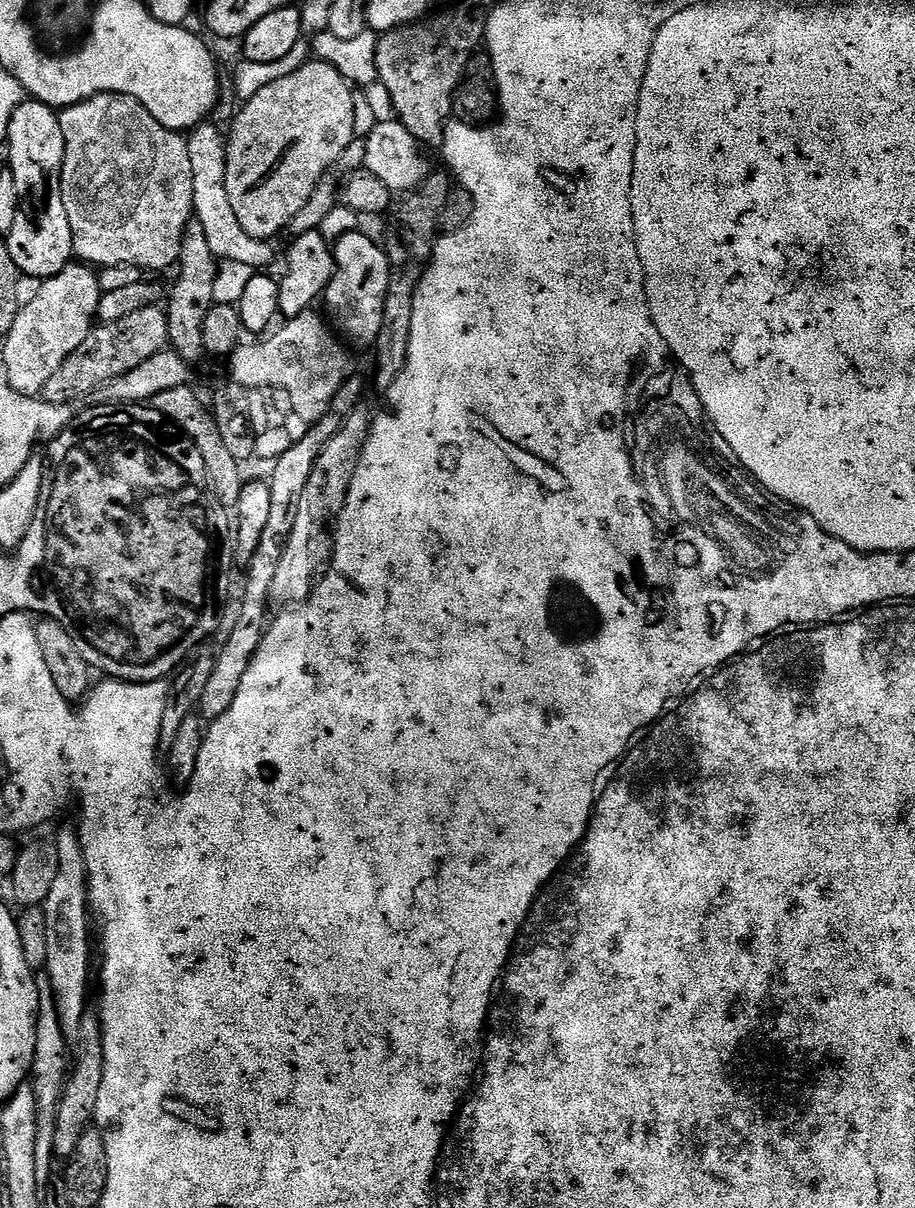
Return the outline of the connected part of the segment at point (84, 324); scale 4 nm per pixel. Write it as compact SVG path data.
M70 262L61 272L44 281L42 290L38 290L34 302L21 307L20 312L14 318L14 326L2 340L4 344L2 362L6 366L10 386L18 390L18 394L39 397L43 393L46 382L54 378L54 370L58 370L58 366L62 366L62 362L66 362L66 358L74 354L74 350L78 350L82 342L86 342L86 338L92 333L94 321L97 319L96 310L101 295L97 273L83 262Z

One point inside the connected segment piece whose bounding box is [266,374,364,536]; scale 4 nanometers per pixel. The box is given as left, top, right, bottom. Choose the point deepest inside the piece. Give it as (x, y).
(289, 477)

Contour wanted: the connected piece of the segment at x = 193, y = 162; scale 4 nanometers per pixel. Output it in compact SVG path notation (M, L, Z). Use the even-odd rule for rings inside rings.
M203 121L189 131L187 149L190 170L193 171L194 206L193 215L202 224L206 242L218 260L228 259L243 262L255 270L264 270L274 260L274 250L269 241L261 241L242 230L240 215L232 201L226 178L226 154L228 153L225 133L211 121Z

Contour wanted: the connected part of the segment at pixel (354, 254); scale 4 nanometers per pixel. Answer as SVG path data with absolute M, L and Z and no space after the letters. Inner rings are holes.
M363 230L347 233L334 244L336 273L322 295L328 303L327 315L341 333L345 332L360 344L375 345L378 330L382 330L382 310L386 306L386 286L390 282L392 268L388 253L380 248Z

